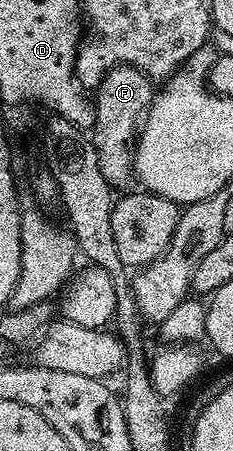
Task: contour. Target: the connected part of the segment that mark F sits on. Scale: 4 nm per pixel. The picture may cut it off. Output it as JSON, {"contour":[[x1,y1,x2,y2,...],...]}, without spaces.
{"contour":[[115,65,103,76,98,89,94,90,95,127,90,130,89,137,99,153,101,173,112,187,133,181,137,134,151,105,152,96,151,78,132,65]]}

